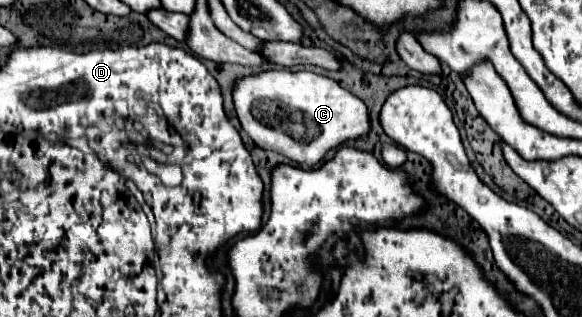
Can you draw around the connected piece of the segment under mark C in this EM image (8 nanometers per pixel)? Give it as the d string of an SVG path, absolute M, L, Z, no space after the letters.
M266 70L260 74L238 78L232 90L232 102L234 102L234 110L242 128L246 130L246 134L254 140L258 148L278 152L304 168L312 168L320 164L330 150L342 146L346 140L368 138L372 130L368 106L358 96L342 88L336 80L314 74L314 72Z

